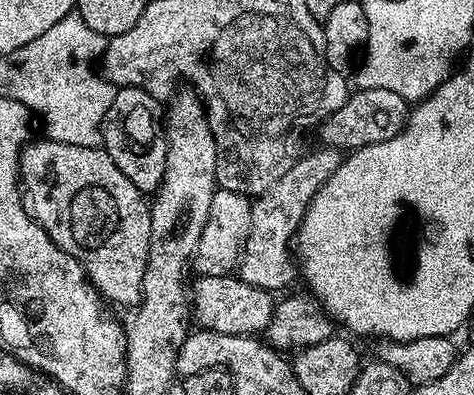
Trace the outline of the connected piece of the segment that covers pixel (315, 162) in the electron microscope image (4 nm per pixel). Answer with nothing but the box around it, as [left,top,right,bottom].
[236,146,343,292]

